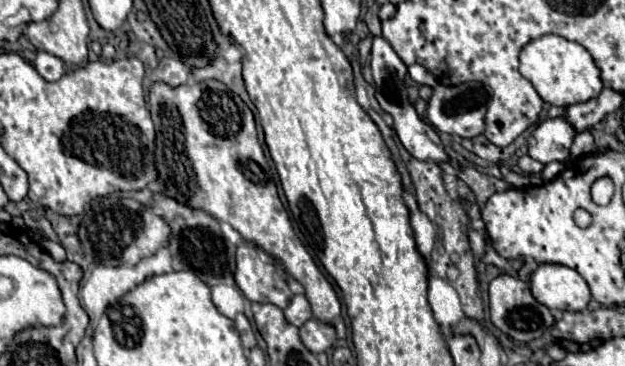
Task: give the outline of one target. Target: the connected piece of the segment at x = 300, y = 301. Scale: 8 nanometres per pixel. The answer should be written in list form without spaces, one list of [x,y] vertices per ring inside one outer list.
[[[295,295],[289,303],[289,307],[285,309],[285,319],[289,323],[293,323],[295,327],[301,327],[305,321],[309,321],[313,315],[311,315],[311,305],[307,301],[305,295]]]

